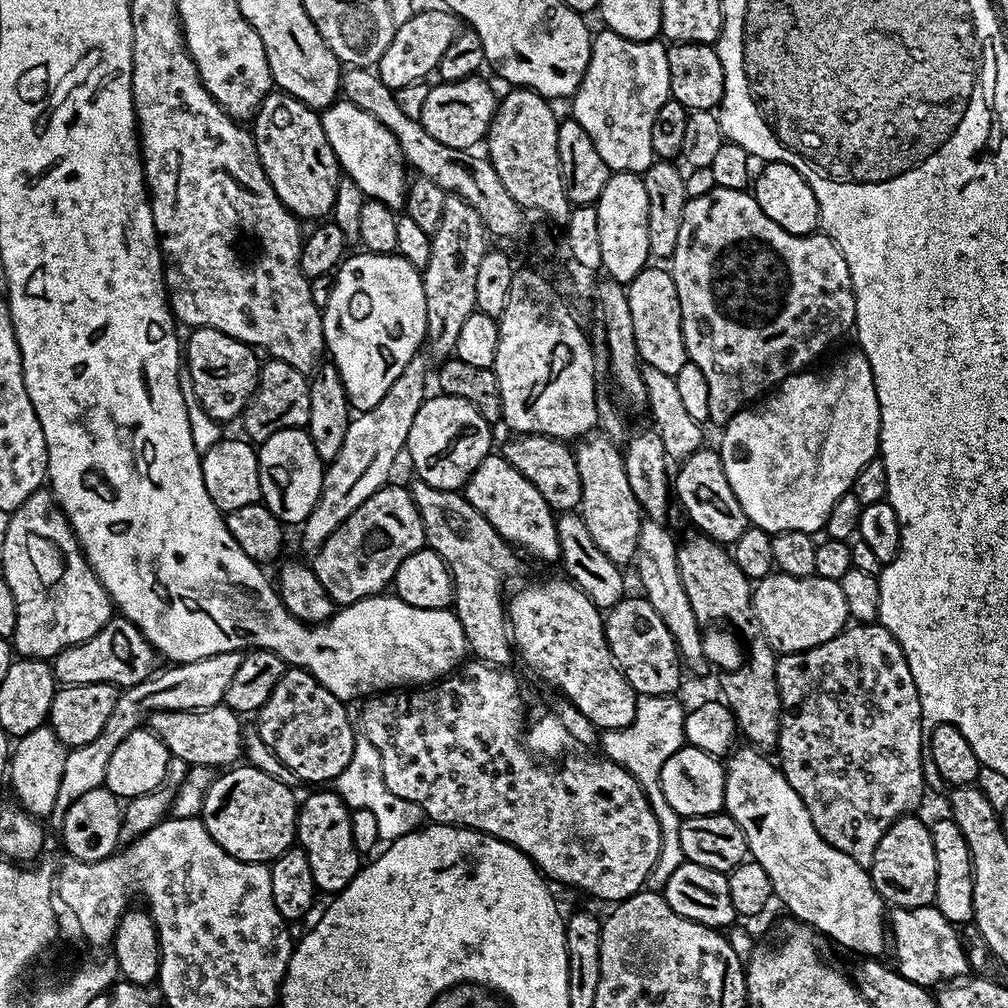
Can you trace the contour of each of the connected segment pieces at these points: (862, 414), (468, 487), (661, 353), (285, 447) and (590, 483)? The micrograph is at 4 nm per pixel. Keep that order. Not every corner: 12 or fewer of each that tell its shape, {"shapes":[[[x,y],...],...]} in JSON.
{"shapes":[[[859,350],[723,425],[749,525],[819,533],[878,456]],[[502,454],[462,489],[503,540],[560,559],[557,513]],[[667,267],[626,288],[644,364],[676,377],[689,363]],[[283,428],[257,449],[263,504],[301,525],[324,469],[307,429]],[[604,434],[575,445],[578,515],[606,558],[636,559],[642,511],[624,452]]]}

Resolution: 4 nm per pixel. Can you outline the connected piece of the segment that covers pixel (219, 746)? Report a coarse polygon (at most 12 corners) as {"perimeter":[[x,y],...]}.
{"perimeter":[[223,702],[162,710],[148,731],[184,766],[224,770],[245,751]]}

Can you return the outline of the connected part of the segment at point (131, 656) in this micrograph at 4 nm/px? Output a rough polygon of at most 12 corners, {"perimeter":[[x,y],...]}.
{"perimeter":[[116,614],[51,661],[57,685],[123,690],[153,675],[158,656]]}

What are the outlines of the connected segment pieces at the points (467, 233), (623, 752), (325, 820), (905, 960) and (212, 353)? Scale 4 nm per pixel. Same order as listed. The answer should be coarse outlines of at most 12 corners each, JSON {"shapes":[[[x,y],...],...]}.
{"shapes":[[[445,195],[430,233],[426,352],[455,353],[476,311],[486,231],[474,207]],[[640,696],[634,722],[599,733],[603,755],[642,786],[660,827],[647,887],[686,861],[681,816],[660,775],[685,747],[685,705]],[[312,790],[296,813],[298,846],[321,893],[360,872],[352,813],[335,790]],[[934,906],[892,908],[902,978],[932,990],[969,975],[968,956]],[[213,328],[186,340],[202,410],[237,419],[260,379],[253,345]]]}

